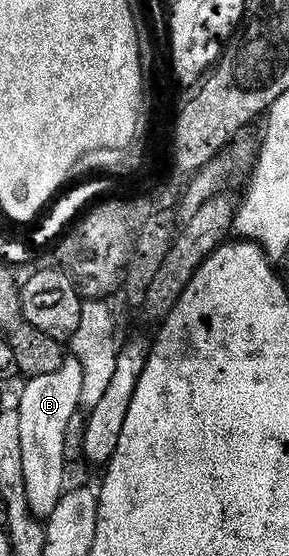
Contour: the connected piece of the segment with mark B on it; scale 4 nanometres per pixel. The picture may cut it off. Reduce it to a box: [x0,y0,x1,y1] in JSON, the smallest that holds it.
[16,358,83,522]

